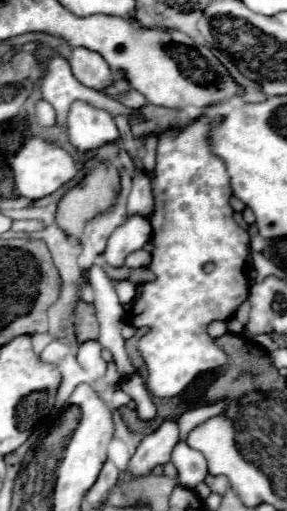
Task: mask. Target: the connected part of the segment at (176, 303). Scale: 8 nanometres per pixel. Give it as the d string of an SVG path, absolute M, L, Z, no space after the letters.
M207 116L187 126L173 138L171 132L161 136L157 146L157 166L151 174L155 212L151 216L153 226L153 244L155 250L149 268L155 272L155 282L145 282L141 286L141 296L133 306L131 324L149 326L149 332L139 340L137 350L141 352L147 364L147 388L157 398L171 398L185 390L195 376L201 372L215 370L227 362L225 352L215 346L213 338L207 336L207 326L213 320L227 320L235 310L247 300L249 280L245 274L245 262L249 256L249 234L239 228L229 206L231 186L225 164L209 150L207 142L207 122L217 120L219 116Z

